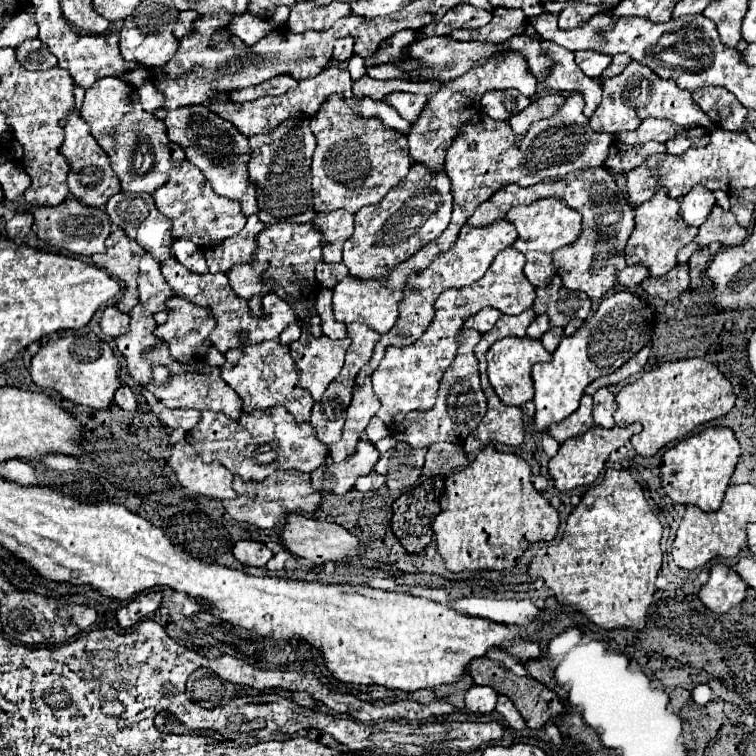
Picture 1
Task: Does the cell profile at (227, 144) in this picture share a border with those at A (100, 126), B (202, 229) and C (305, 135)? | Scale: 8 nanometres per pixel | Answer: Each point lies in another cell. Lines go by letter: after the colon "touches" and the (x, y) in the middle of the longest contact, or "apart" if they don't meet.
A: touches (171, 141)
B: touches (212, 186)
C: touches (249, 176)

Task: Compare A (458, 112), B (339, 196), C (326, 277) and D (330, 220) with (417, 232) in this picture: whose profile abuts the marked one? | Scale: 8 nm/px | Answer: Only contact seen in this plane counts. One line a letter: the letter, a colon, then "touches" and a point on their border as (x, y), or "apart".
A: touches (426, 167)
B: touches (388, 192)
C: touches (346, 267)
D: touches (348, 238)

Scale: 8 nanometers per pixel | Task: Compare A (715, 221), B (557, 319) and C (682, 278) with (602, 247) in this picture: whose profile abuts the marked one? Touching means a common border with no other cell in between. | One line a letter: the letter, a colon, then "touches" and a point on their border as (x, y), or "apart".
A: apart
B: touches (574, 289)
C: apart

